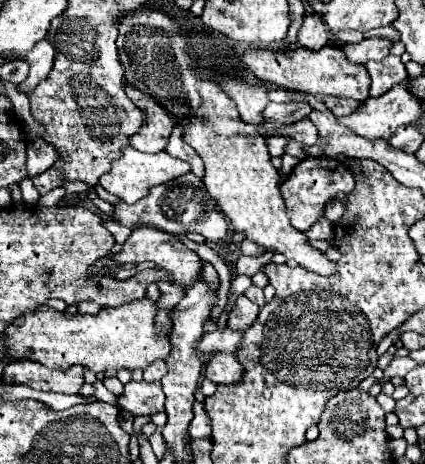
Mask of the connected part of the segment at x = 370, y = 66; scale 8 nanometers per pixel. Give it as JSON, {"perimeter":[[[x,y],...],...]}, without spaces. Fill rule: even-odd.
{"perimeter":[[[385,56],[379,62],[367,62],[365,64],[371,76],[371,96],[381,96],[385,94],[391,86],[401,84],[403,80],[407,80],[407,72],[405,66],[401,62],[399,56]]]}

